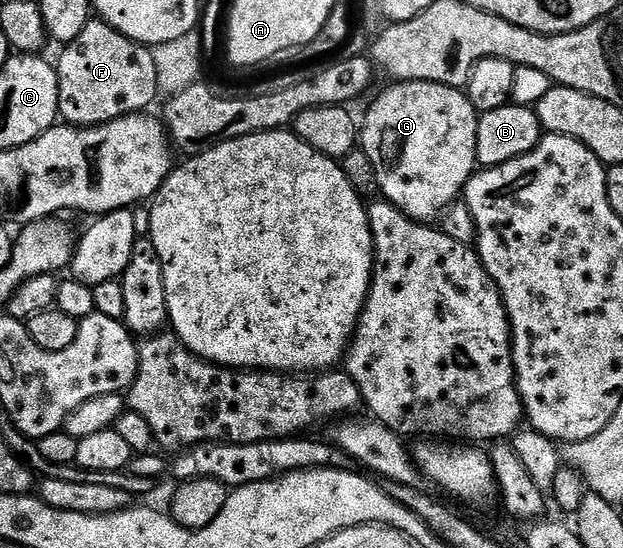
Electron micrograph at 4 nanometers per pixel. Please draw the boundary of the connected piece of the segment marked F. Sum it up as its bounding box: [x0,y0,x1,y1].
[56,17,158,127]

